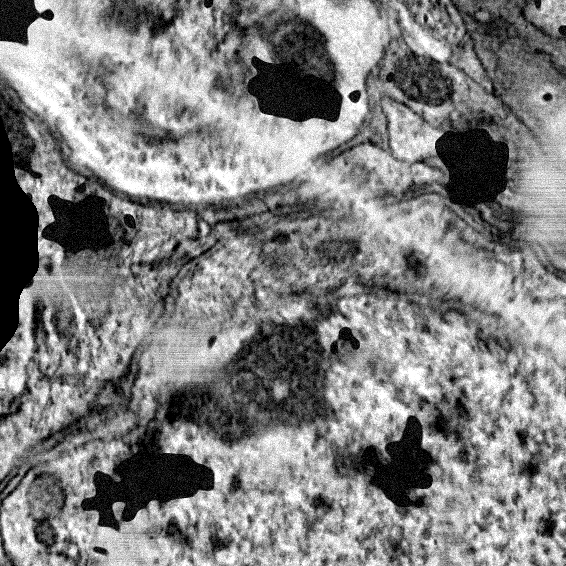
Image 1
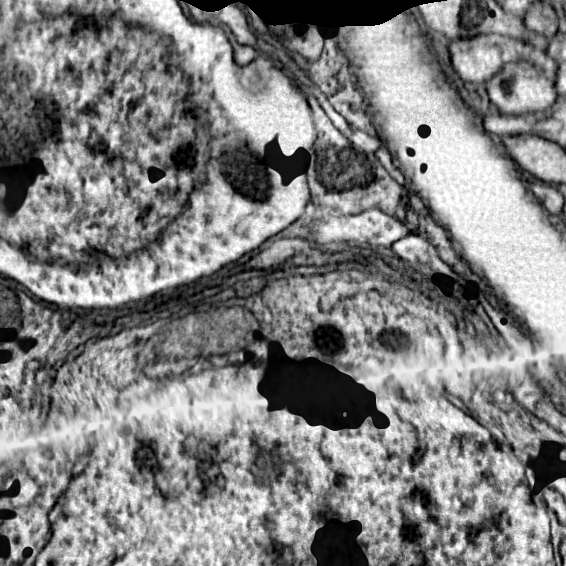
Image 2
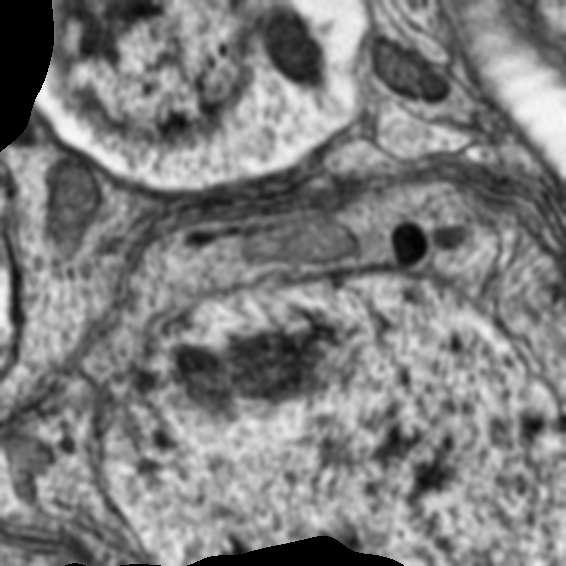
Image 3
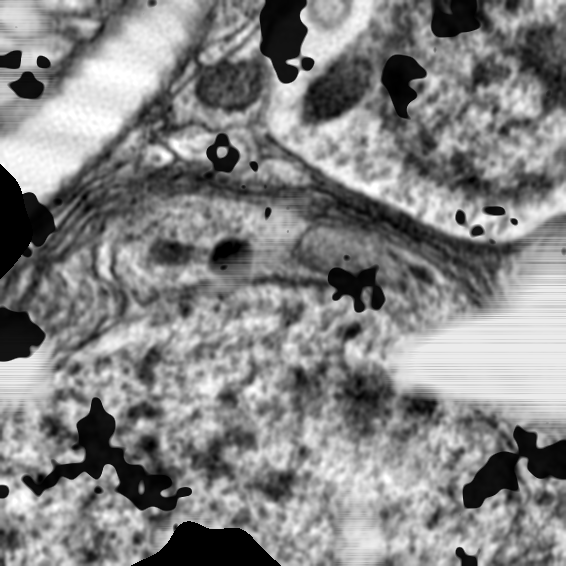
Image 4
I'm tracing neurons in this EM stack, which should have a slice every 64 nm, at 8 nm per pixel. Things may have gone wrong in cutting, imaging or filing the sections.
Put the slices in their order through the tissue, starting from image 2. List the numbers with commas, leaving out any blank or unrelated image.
2, 4, 3, 1

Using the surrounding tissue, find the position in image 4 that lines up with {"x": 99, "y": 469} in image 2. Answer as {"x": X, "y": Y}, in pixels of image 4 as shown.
{"x": 467, "y": 414}

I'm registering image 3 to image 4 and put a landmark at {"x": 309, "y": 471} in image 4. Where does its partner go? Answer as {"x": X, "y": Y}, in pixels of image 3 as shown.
{"x": 310, "y": 434}

